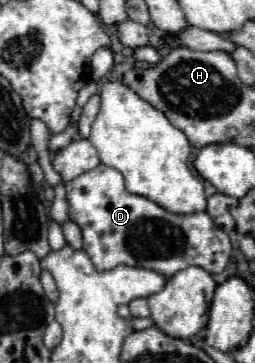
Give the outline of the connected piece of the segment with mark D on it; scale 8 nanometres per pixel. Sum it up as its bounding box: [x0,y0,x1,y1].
[66,164,232,276]

